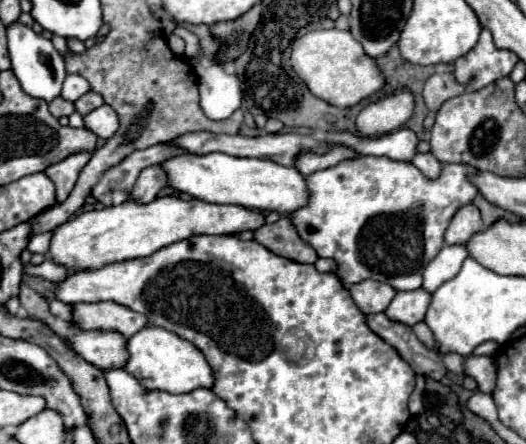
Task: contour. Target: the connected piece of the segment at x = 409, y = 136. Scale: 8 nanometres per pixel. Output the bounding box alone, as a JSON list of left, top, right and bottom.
[327,129,417,161]

